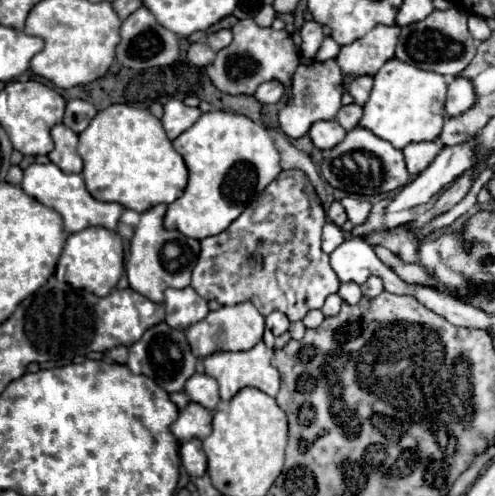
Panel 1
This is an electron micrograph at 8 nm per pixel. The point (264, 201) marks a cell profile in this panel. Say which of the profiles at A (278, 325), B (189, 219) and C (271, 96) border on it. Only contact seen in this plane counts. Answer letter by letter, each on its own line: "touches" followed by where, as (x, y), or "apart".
A: touches (280, 311)
B: touches (250, 202)
C: apart

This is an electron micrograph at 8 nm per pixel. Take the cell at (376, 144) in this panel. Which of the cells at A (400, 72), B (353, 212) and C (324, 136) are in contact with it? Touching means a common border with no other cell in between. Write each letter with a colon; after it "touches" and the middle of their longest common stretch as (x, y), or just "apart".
A: touches (380, 137)
B: touches (357, 196)
C: touches (337, 143)

